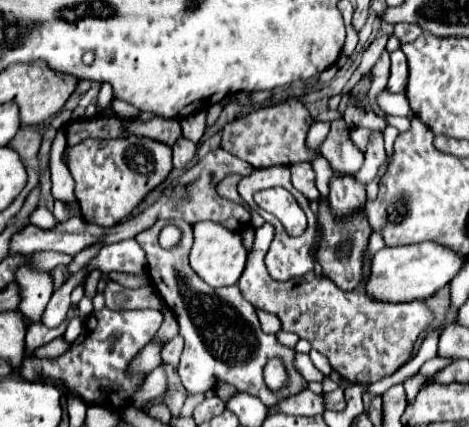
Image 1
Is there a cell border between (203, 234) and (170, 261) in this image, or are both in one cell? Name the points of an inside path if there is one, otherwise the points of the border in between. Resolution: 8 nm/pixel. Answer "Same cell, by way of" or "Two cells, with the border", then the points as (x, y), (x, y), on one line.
Two cells, with the border (193, 225), (194, 241), (189, 255), (189, 263), (192, 270), (206, 284), (214, 288), (237, 285)

